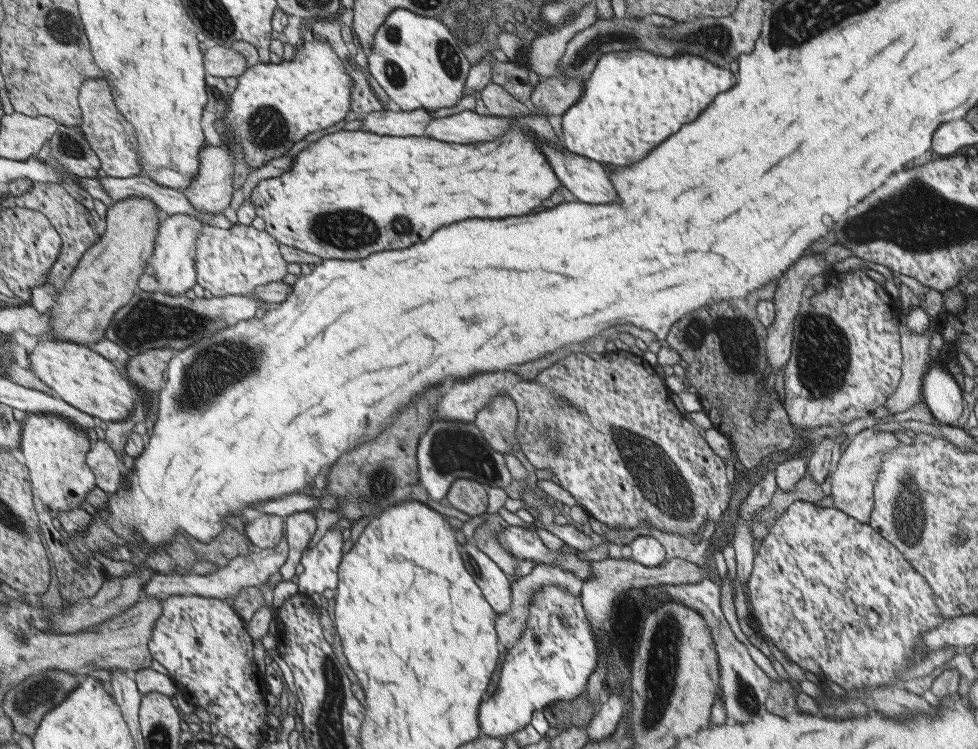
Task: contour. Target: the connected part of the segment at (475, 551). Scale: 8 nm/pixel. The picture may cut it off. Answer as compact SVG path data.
M464 540L460 546L460 558L464 558L466 570L482 588L484 598L492 604L497 614L508 612L512 604L512 587L507 574L481 552L473 541Z

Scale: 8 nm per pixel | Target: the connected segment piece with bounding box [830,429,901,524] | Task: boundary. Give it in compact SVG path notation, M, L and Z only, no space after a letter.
M866 429L853 435L843 446L838 465L832 468L831 495L833 506L851 518L867 524L873 513L874 492L886 452L901 445L891 432Z

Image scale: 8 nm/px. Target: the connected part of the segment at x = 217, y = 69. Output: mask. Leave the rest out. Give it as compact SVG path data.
M218 45L206 53L206 68L214 77L242 77L251 67L249 60L234 47Z

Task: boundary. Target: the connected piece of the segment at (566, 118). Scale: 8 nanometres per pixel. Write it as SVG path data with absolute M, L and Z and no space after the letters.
M640 49L630 51L614 51L603 54L594 66L594 71L588 80L582 83L583 92L580 98L562 115L564 148L571 153L578 153L580 156L590 157L592 160L598 160L600 163L611 164L614 168L633 165L634 162L640 162L644 156L648 156L650 150L654 150L660 142L664 142L668 136L680 130L682 124L688 124L700 116L702 110L708 108L708 104L720 95L722 92L729 91L736 84L736 76L728 69L727 66L720 68L717 64L712 64L709 60L696 55L676 55L667 57L657 53L648 52Z

